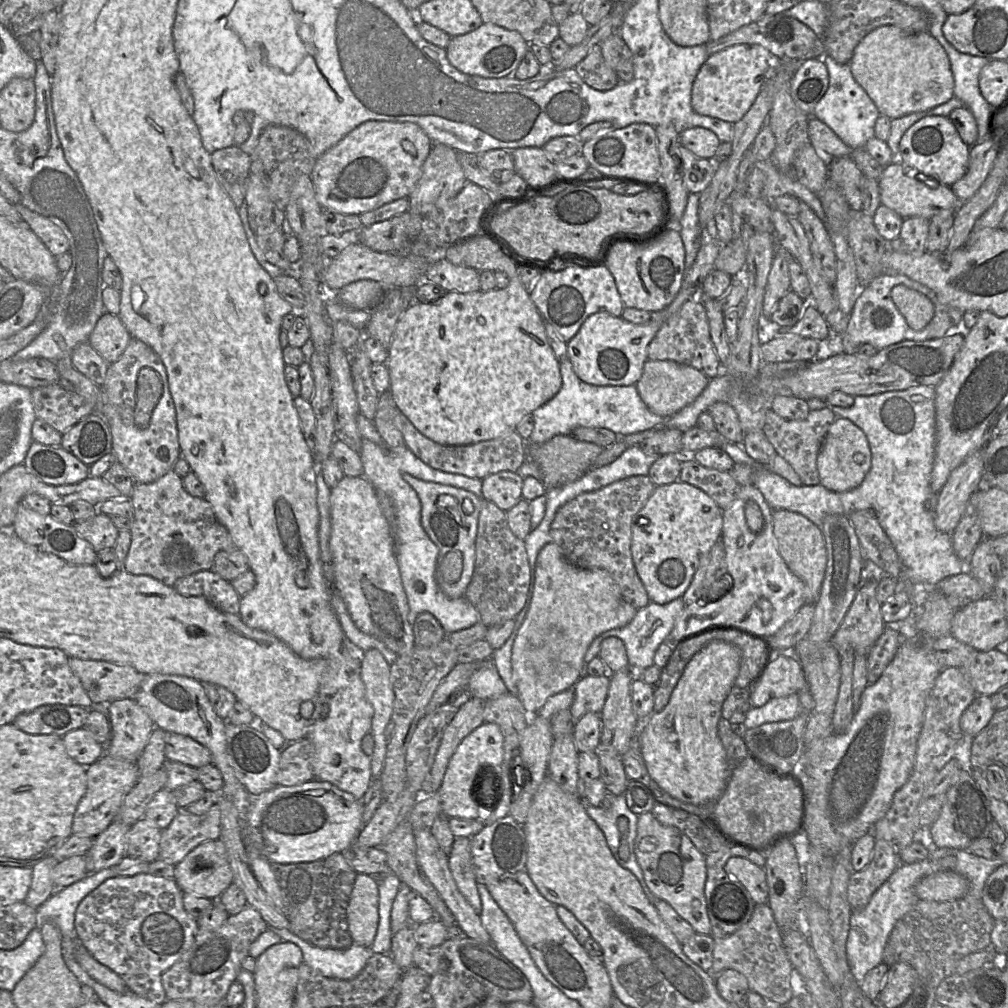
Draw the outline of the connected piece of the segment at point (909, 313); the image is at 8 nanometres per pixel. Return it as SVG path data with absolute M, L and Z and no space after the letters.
M902 284L892 288L891 298L907 324L915 330L925 327L934 316L932 301L924 294Z

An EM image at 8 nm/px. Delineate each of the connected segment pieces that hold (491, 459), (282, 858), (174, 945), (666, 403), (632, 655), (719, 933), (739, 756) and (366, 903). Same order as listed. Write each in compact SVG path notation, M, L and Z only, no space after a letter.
M398 407L395 409L393 424L401 431L406 446L419 459L430 467L447 473L484 479L500 471L516 472L527 459L527 441L516 431L511 431L498 438L481 441L475 444L441 445L420 433Z
M313 779L294 786L277 785L268 791L253 796L248 809L248 824L256 829L262 839L260 853L270 863L292 864L313 862L351 846L364 827L363 806L359 799L340 790L335 785Z
M148 873L108 878L78 904L74 918L76 934L90 954L119 975L130 991L161 1005L167 1000L162 974L191 948L199 930L196 919L184 909L183 894L174 879Z
M647 359L635 385L640 398L651 412L669 417L692 403L706 388L709 380L704 373L692 366L673 360Z
M682 597L676 598L666 604L649 602L647 606L638 609L632 621L624 627L614 628L600 635L620 638L625 645L629 666L631 670L641 672L654 665L654 655L658 646L669 638L670 632L678 617L682 614L686 604Z
M730 846L705 856L707 877L704 893L711 924L710 936L714 940L726 938L744 926L750 920L755 906L746 888L734 876L725 871L727 861L731 858L744 858L764 868L765 857L765 850L760 851L741 846Z
M723 717L718 721L718 736L726 752L730 776L724 793L715 802L702 805L685 803L660 788L647 771L638 733L633 736L629 749L621 756L626 778L647 786L657 803L695 814L702 820L713 823L721 832L753 845L766 842L778 832L793 830L799 822L801 812L801 792L794 781L759 766L751 756L744 738L736 735L730 722Z
M369 874L356 875L347 921L353 942L371 948L379 922L379 890L378 883Z

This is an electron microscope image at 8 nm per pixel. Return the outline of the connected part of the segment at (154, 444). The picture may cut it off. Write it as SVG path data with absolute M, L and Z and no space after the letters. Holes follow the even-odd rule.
M131 337L119 359L109 364L101 390L100 416L108 424L112 435L111 452L130 474L134 483L152 483L173 469L175 461L180 457L176 414L167 372L157 353L144 342ZM142 368L151 368L160 377L160 399L146 429L140 429L134 424L137 378Z

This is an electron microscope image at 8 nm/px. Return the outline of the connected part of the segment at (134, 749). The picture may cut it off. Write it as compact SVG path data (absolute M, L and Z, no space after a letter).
M133 698L109 702L106 714L110 721L110 740L105 746L105 754L137 761L155 729L153 720Z

